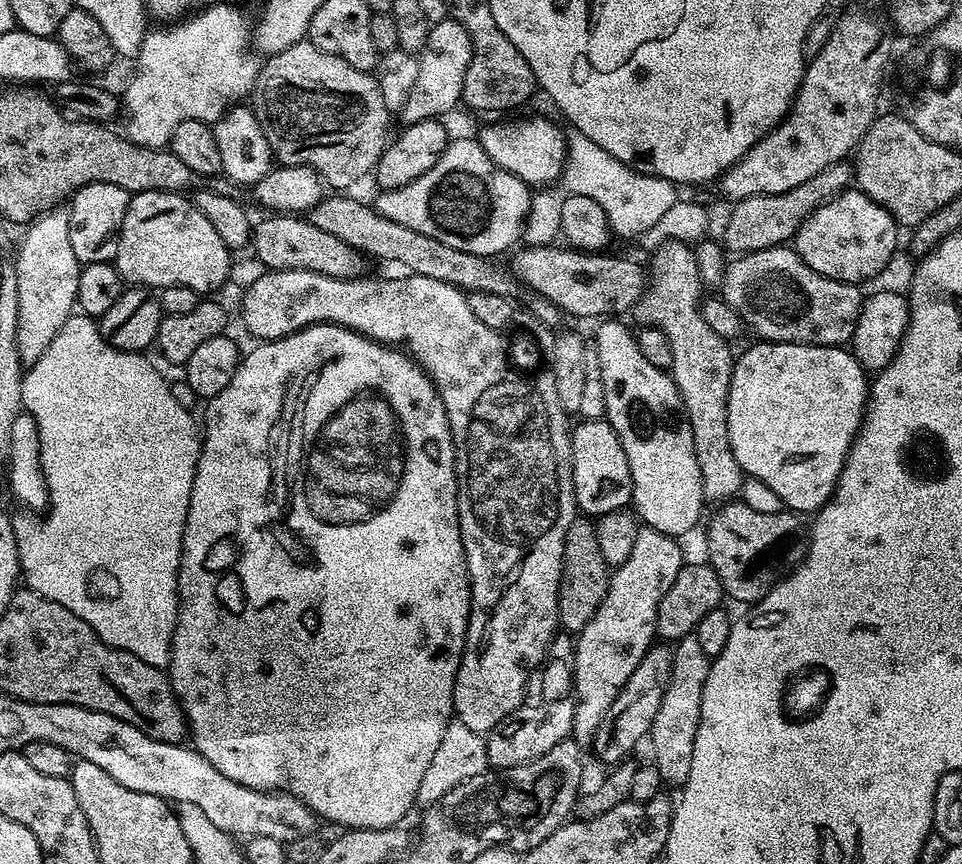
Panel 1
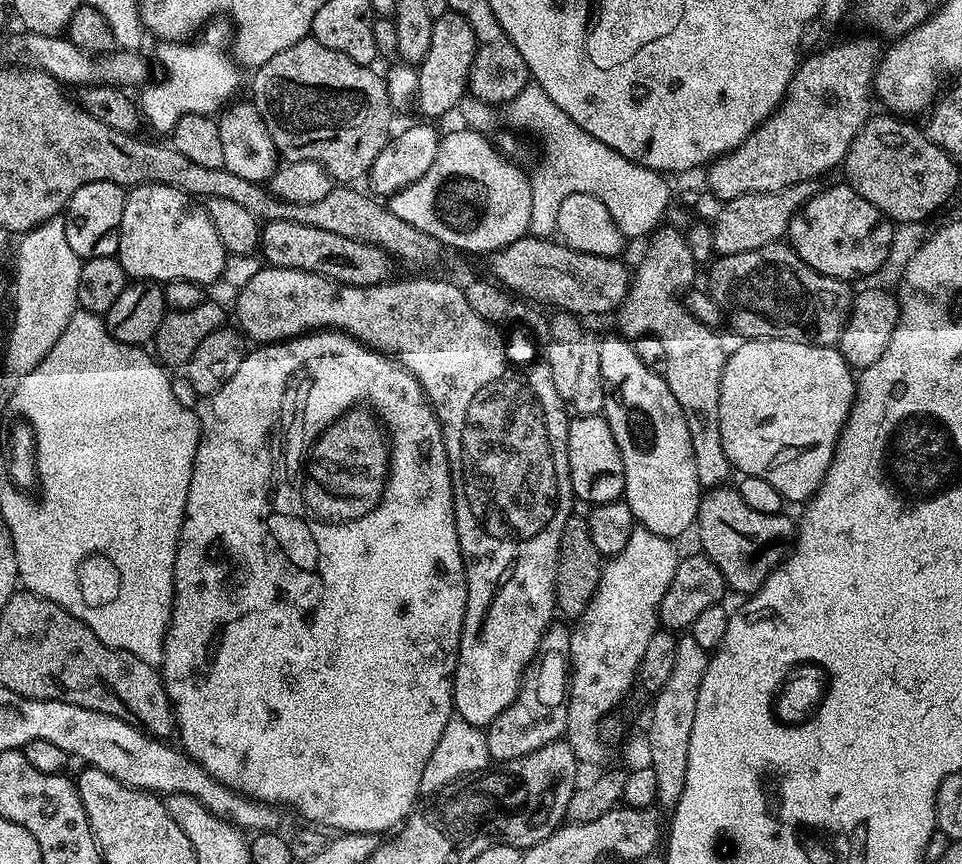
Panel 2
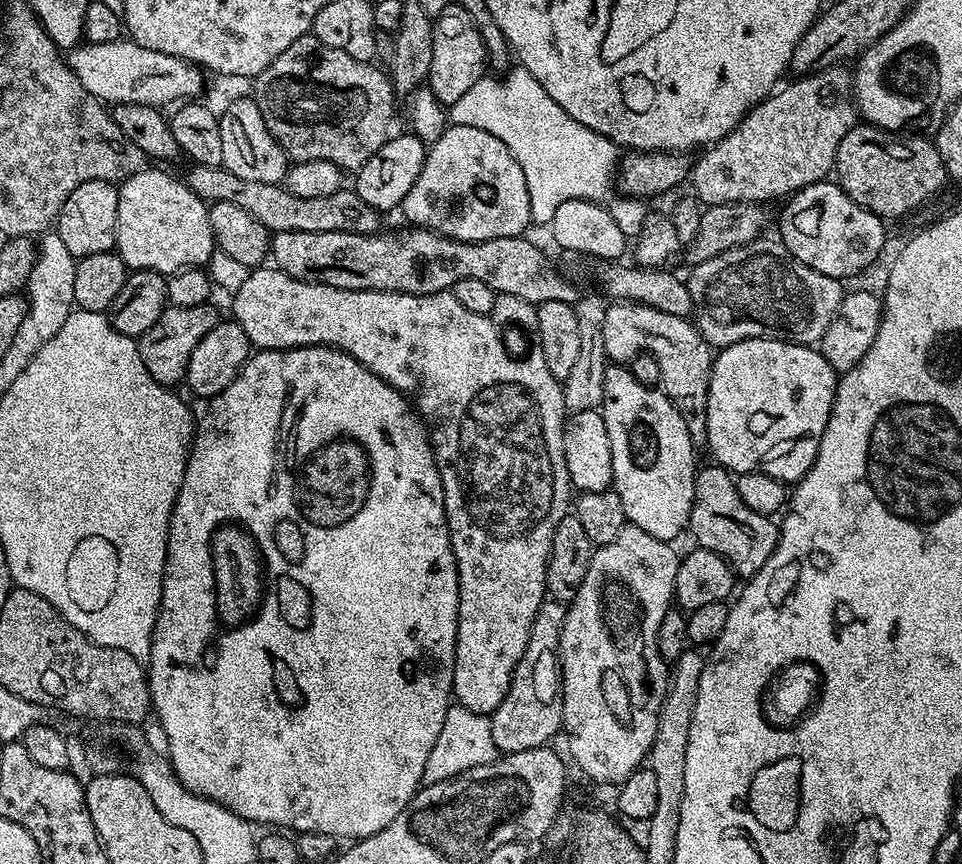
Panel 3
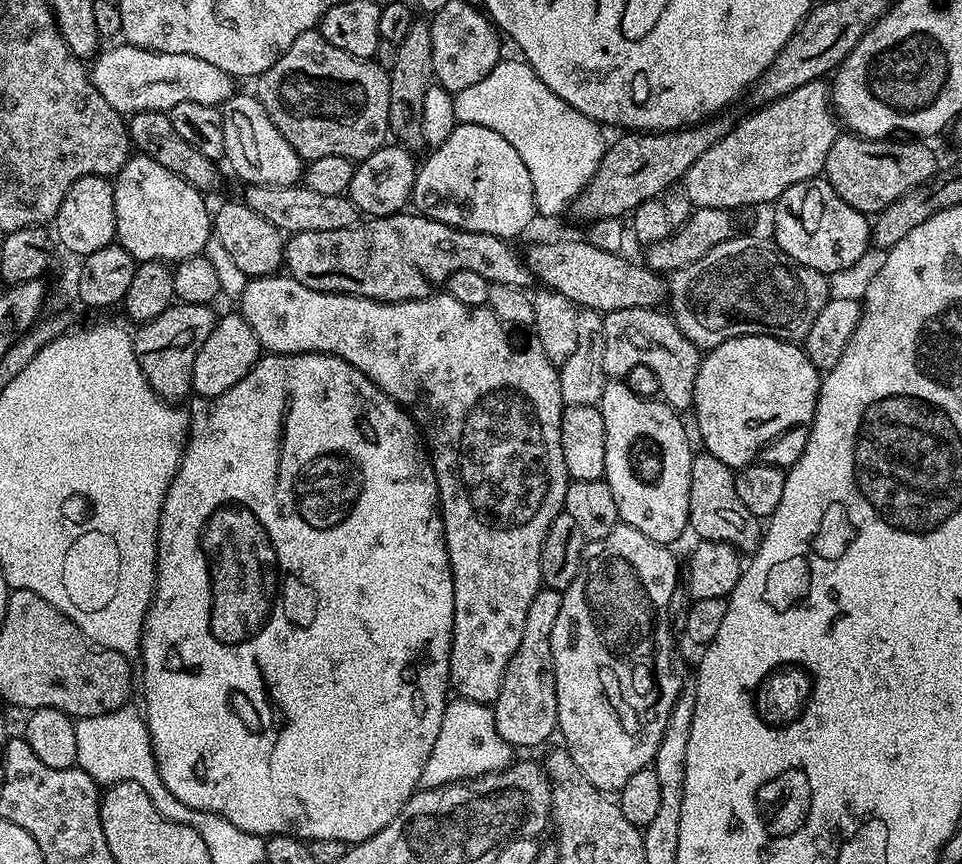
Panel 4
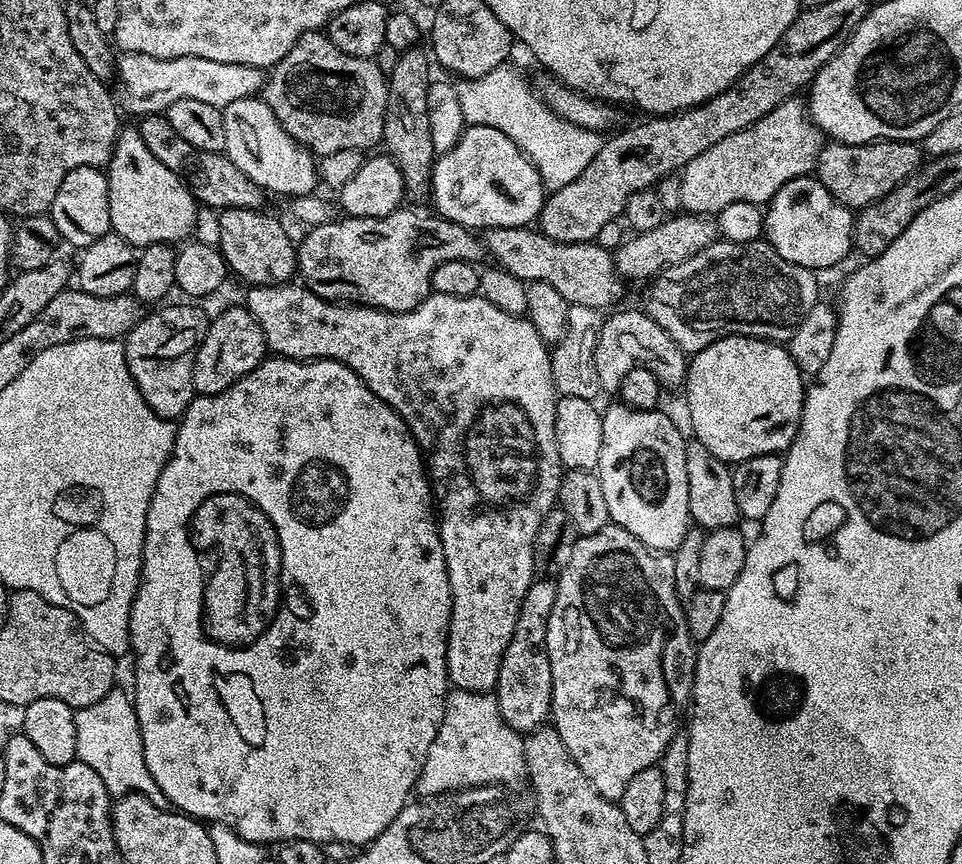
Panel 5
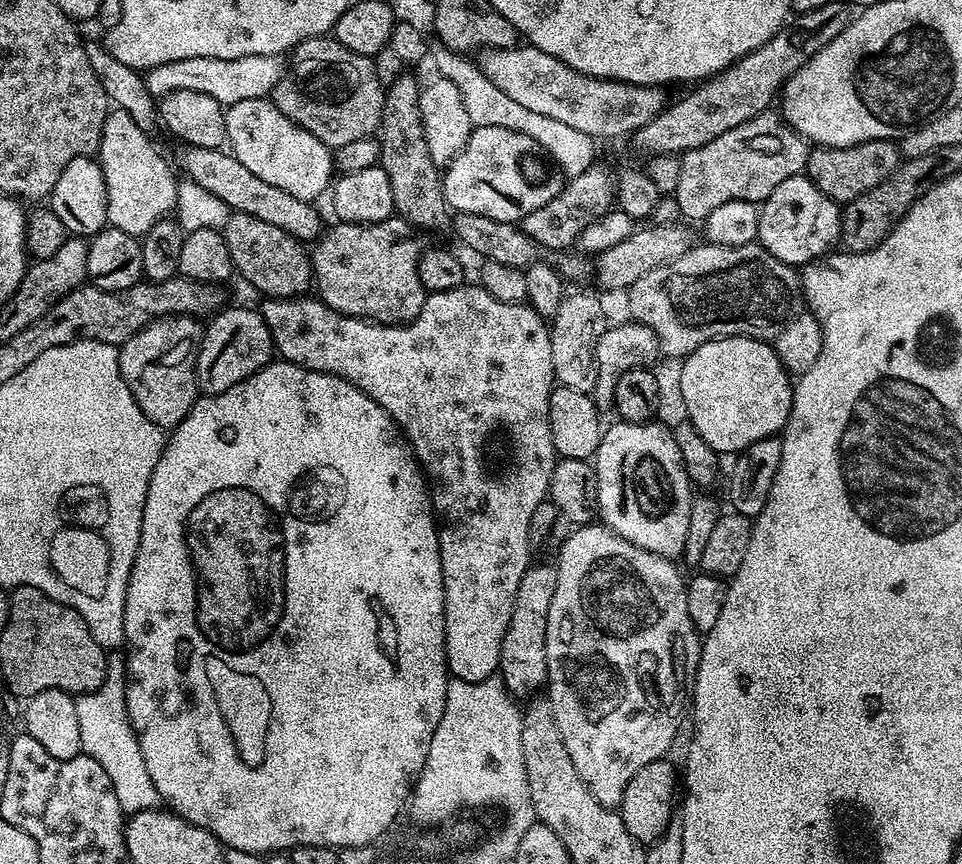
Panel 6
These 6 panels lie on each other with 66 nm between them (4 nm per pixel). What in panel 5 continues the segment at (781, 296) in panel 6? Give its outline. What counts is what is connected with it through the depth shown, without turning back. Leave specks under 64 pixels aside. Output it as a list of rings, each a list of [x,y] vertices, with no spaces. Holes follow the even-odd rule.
[[[720,238],[706,246],[706,250],[694,254],[694,258],[686,258],[686,262],[674,266],[667,274],[655,277],[656,285],[648,296],[646,311],[686,354],[702,350],[724,336],[759,336],[761,340],[787,342],[792,338],[792,331],[821,299],[816,276],[813,269],[786,262],[763,238],[746,238],[742,242]]]

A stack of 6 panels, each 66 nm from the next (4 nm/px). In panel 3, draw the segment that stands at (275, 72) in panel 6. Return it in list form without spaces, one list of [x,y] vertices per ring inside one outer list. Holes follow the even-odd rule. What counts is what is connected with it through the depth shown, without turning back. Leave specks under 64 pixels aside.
[[[130,38],[105,44],[81,43],[67,53],[68,64],[78,82],[98,99],[113,104],[164,104],[188,102],[204,88],[205,73],[191,60],[183,60],[158,50],[146,50]]]

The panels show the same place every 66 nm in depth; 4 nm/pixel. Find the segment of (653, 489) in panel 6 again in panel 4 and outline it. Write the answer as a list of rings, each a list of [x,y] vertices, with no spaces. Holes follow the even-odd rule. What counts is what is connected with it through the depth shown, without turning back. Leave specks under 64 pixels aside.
[[[612,378],[605,383],[598,405],[606,426],[606,462],[604,480],[614,494],[620,520],[642,530],[646,538],[659,544],[670,545],[684,527],[688,526],[690,510],[690,466],[694,449],[688,441],[688,432],[680,421],[681,413],[660,398],[642,398],[630,390],[623,379]]]

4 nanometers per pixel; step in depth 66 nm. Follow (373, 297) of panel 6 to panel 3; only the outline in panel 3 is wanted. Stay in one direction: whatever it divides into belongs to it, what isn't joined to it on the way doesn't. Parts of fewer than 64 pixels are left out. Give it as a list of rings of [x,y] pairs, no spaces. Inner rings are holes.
[[[415,226],[405,227],[405,232],[387,232],[381,230],[379,232],[371,232],[370,234],[350,234],[349,232],[311,232],[310,230],[290,230],[289,232],[277,232],[270,240],[270,260],[279,271],[290,274],[299,280],[310,280],[313,284],[325,284],[326,286],[334,286],[342,290],[354,290],[355,292],[405,292],[406,294],[414,294],[415,296],[429,296],[435,292],[447,292],[453,288],[462,278],[478,278],[478,282],[486,282],[486,286],[490,286],[502,294],[514,294],[518,298],[526,298],[526,302],[531,304],[541,304],[542,302],[566,302],[575,305],[576,301],[576,284],[572,280],[567,280],[554,265],[548,261],[548,256],[536,244],[524,240],[523,235],[518,236],[499,236],[498,238],[490,238],[475,244],[474,242],[466,242],[465,240],[455,240],[449,236],[443,236],[437,232],[431,232],[428,228],[417,228]]]

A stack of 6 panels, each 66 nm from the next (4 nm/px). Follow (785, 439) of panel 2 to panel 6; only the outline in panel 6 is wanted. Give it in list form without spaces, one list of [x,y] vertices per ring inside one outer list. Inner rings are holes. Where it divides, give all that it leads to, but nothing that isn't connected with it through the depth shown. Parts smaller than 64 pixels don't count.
[[[727,336],[698,346],[689,356],[683,357],[680,368],[680,400],[684,403],[687,423],[702,434],[706,446],[718,454],[739,454],[762,438],[783,433],[792,409],[793,377],[782,366],[775,347],[769,341],[749,336]]]

